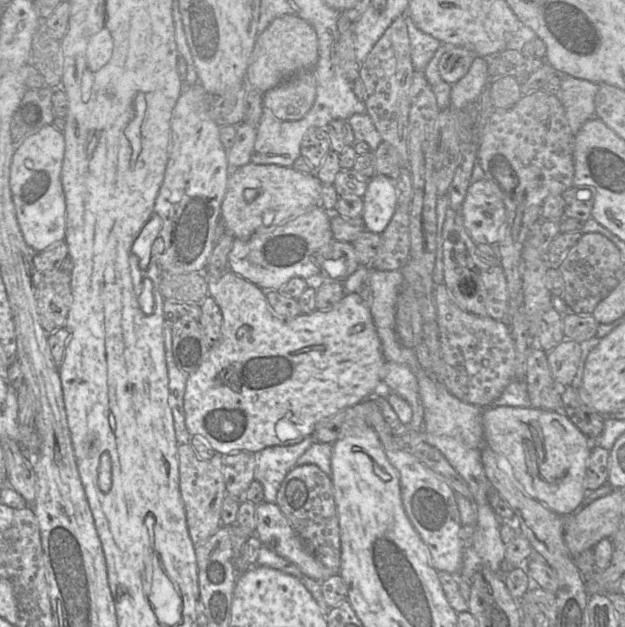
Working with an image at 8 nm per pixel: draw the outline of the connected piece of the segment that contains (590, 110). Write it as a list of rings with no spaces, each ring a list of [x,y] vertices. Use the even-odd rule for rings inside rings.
[[[561,76],[561,85],[556,96],[561,101],[573,135],[577,134],[582,125],[595,115],[595,95],[599,84],[572,77]]]

